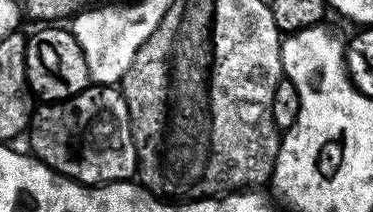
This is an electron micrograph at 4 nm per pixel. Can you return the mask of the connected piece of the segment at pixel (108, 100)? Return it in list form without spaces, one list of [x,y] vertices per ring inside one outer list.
[[[90,85],[69,101],[47,102],[44,106],[35,110],[28,131],[33,158],[76,183],[118,183],[132,153],[125,137],[131,116],[121,90],[114,85]]]

